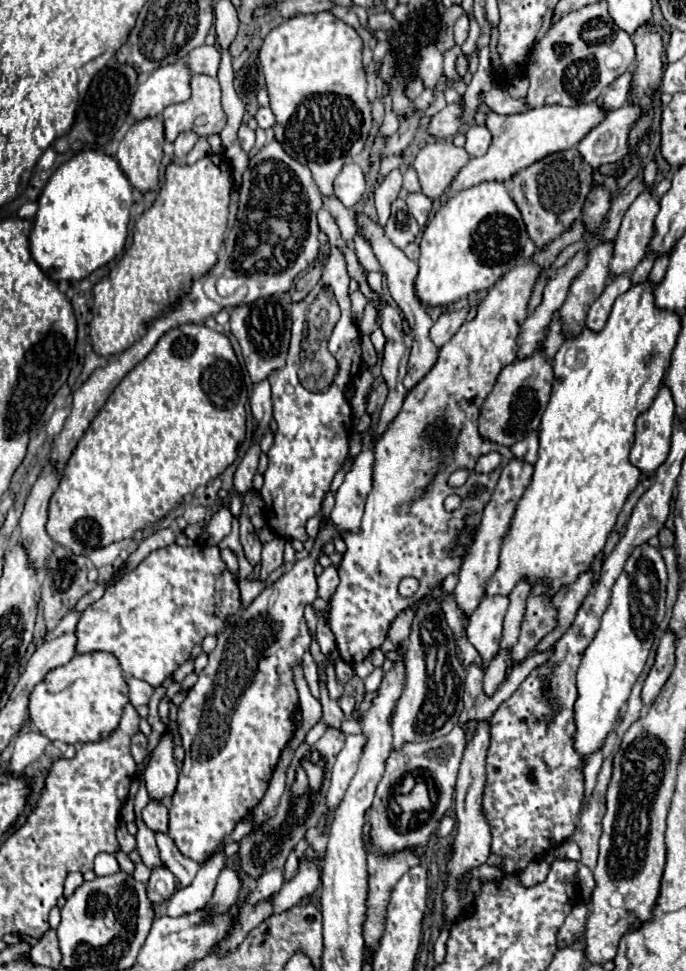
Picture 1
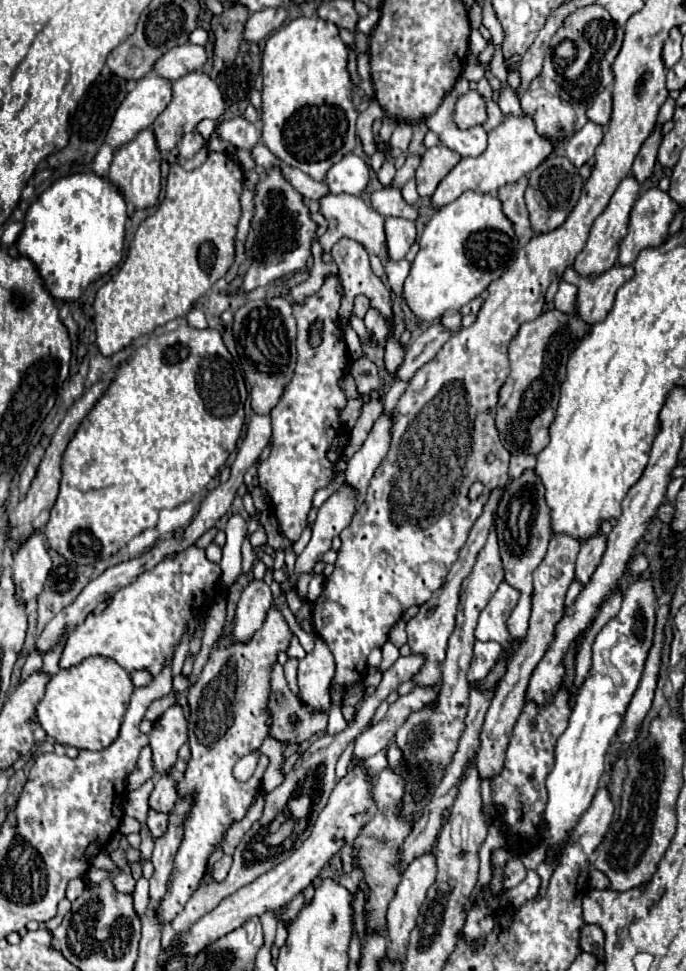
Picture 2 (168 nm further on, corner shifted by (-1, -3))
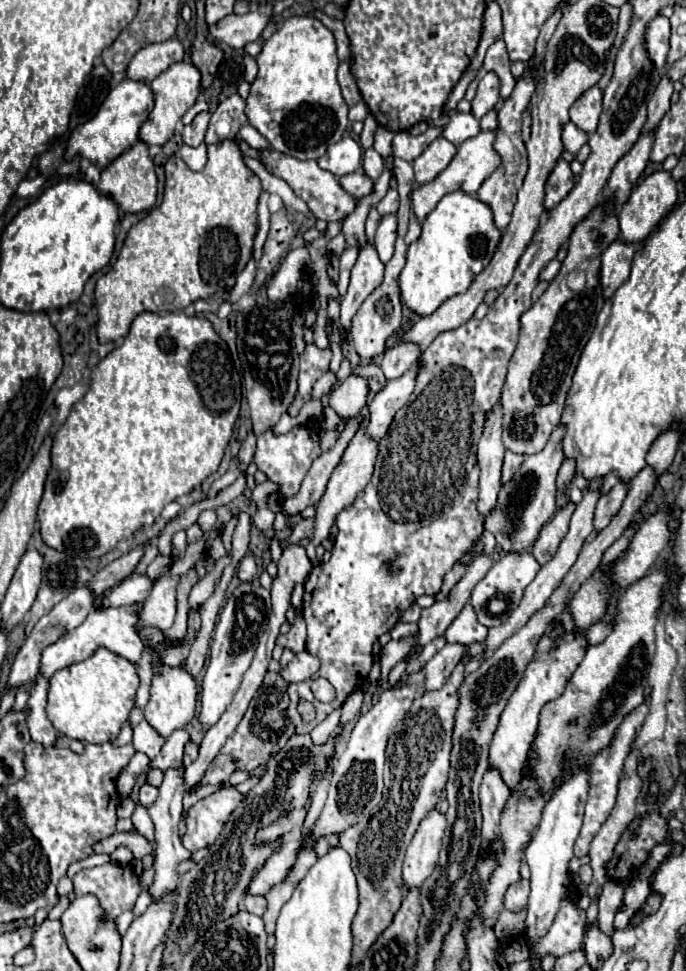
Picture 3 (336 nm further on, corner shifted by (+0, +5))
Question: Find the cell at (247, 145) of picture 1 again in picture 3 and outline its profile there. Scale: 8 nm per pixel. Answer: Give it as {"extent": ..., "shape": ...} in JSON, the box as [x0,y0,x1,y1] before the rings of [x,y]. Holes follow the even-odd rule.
{"extent":[206,94,248,144],"shape":[[[238,94],[226,98],[210,118],[208,132],[206,132],[206,144],[216,144],[220,140],[232,140],[240,132],[240,128],[248,122],[244,108],[246,108],[246,102]]]}

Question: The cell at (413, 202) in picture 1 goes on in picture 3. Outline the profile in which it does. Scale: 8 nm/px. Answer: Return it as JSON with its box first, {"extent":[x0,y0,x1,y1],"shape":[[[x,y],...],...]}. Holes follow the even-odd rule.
{"extent":[338,172,374,198],"shape":[[[354,172],[354,174],[342,176],[342,178],[338,178],[338,182],[354,198],[370,196],[374,192],[374,180],[370,176],[366,176],[366,174],[362,174],[362,172]]]}

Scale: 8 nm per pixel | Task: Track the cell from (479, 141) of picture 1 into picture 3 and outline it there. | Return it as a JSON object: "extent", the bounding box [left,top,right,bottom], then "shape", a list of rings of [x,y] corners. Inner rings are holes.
{"extent":[428,110,480,146],"shape":[[[458,110],[440,114],[436,120],[428,120],[428,126],[438,126],[442,130],[442,136],[450,140],[454,146],[460,146],[464,140],[478,136],[480,122],[472,114],[462,114]]]}

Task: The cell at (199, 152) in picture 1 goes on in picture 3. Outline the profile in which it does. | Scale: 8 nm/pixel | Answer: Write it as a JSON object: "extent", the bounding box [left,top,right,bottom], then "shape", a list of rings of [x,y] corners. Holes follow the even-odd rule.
{"extent":[180,142,206,170],"shape":[[[202,142],[198,148],[190,148],[190,146],[182,146],[180,150],[182,160],[192,168],[192,170],[202,170],[206,164],[206,144]]]}

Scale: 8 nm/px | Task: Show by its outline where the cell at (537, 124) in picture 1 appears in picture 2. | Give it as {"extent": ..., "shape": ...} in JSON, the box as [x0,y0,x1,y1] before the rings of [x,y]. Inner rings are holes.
{"extent":[431,114,555,208],"shape":[[[509,114],[501,126],[489,132],[489,146],[481,156],[462,157],[459,164],[439,182],[437,190],[431,196],[431,204],[435,208],[443,208],[445,204],[459,198],[465,190],[473,190],[479,194],[495,194],[497,188],[509,182],[517,182],[521,176],[527,176],[553,152],[555,146],[535,132],[535,124],[533,120],[529,120],[529,116],[515,118],[513,114]]]}

